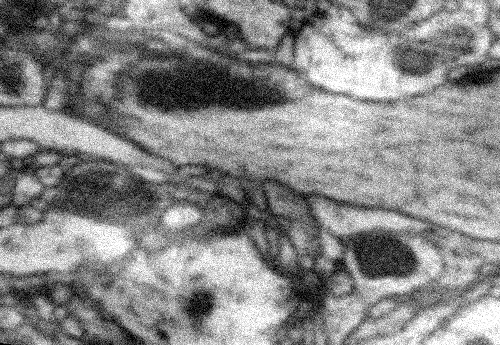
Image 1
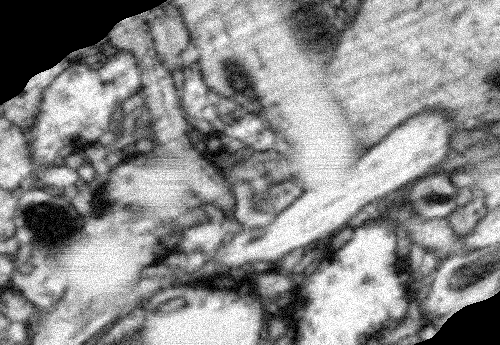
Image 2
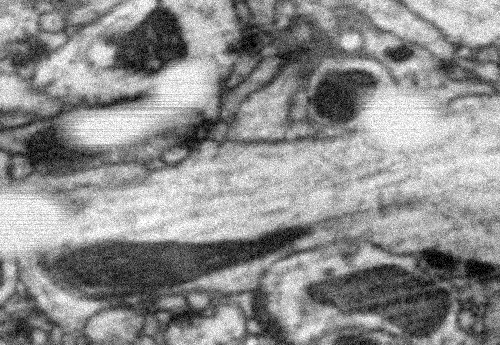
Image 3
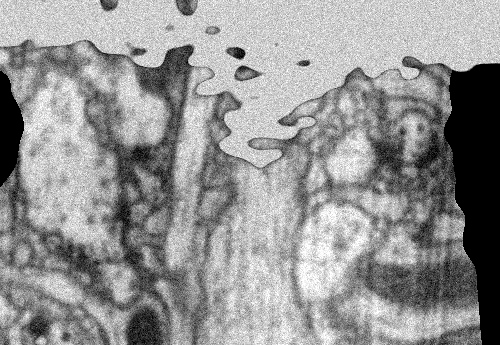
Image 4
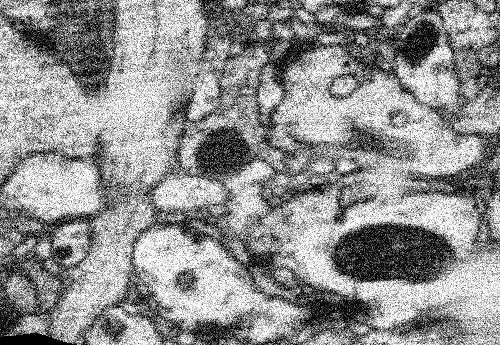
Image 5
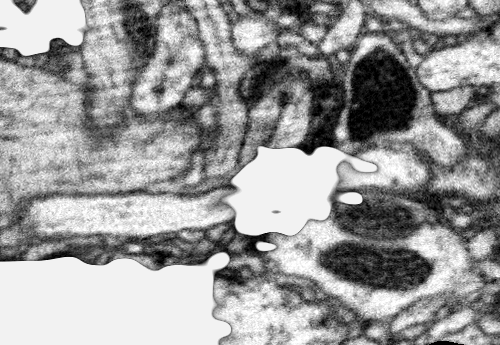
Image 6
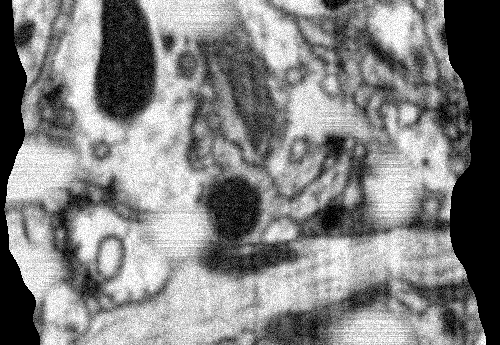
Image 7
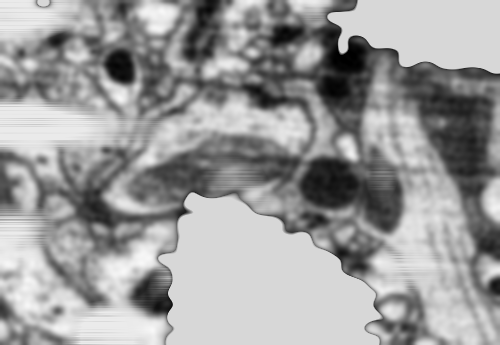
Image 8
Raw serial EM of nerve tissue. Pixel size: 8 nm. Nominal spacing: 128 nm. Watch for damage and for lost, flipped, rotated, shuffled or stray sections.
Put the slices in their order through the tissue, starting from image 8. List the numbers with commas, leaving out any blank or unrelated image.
8, 7, 5, 2, 6, 4, 1, 3

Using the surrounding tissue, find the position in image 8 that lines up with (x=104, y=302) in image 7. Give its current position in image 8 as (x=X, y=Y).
(x=420, y=322)

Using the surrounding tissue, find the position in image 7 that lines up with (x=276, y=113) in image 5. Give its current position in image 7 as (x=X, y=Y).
(x=278, y=152)

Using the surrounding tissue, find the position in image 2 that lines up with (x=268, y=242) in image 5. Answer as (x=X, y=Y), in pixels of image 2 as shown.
(x=274, y=298)

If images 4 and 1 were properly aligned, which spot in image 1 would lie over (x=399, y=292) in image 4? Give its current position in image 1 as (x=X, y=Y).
(x=394, y=2)

